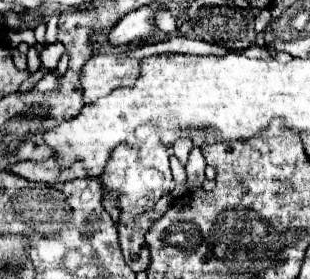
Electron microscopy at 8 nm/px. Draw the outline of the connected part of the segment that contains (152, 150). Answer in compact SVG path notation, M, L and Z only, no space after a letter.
M141 124L133 136L119 144L107 162L107 168L101 176L103 188L113 190L119 196L119 208L129 214L141 214L151 210L153 204L167 192L173 190L173 174L169 168L169 146L161 142L159 128L155 124Z

